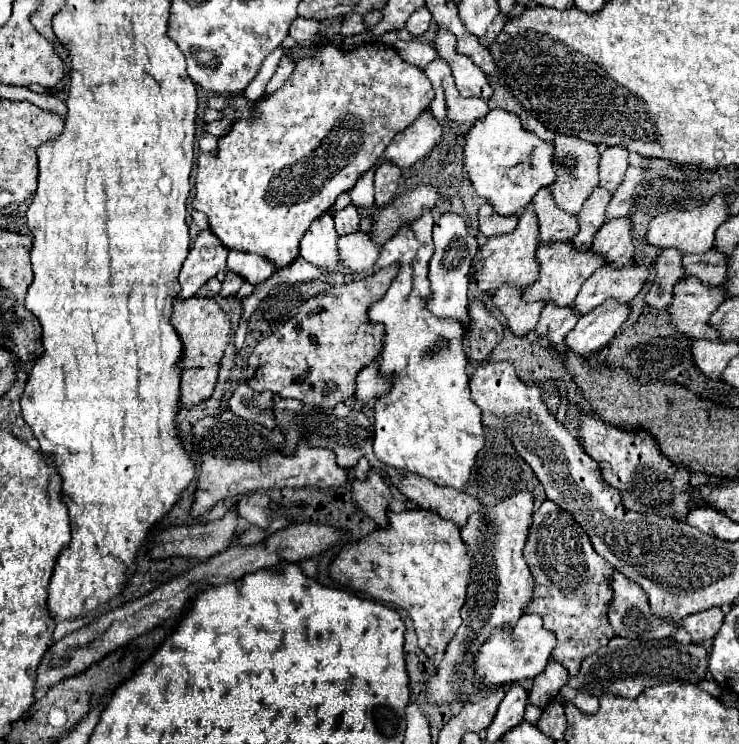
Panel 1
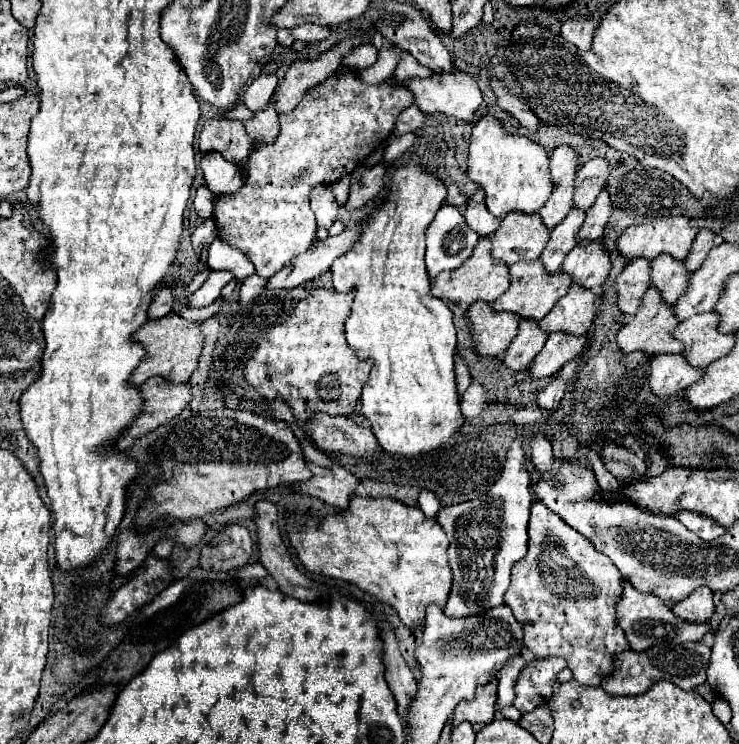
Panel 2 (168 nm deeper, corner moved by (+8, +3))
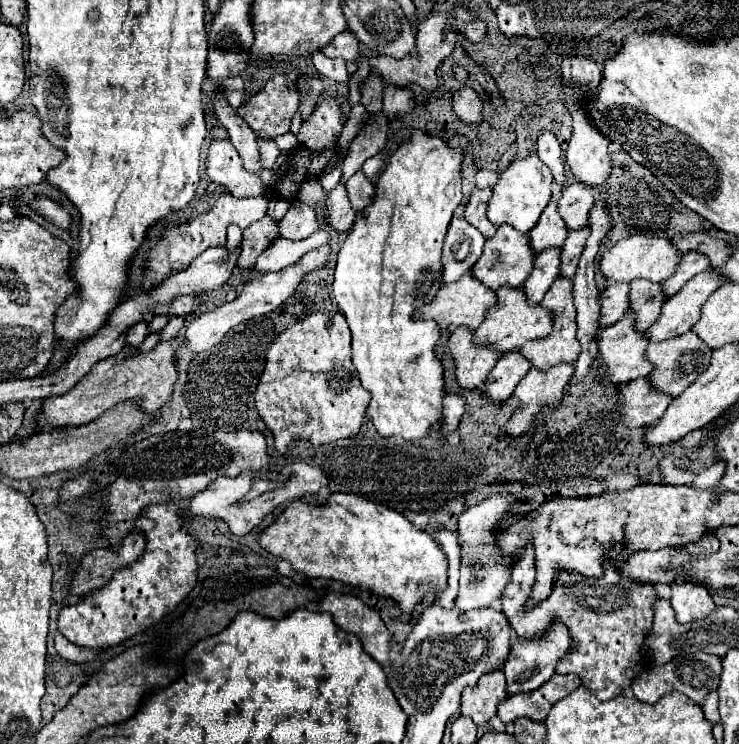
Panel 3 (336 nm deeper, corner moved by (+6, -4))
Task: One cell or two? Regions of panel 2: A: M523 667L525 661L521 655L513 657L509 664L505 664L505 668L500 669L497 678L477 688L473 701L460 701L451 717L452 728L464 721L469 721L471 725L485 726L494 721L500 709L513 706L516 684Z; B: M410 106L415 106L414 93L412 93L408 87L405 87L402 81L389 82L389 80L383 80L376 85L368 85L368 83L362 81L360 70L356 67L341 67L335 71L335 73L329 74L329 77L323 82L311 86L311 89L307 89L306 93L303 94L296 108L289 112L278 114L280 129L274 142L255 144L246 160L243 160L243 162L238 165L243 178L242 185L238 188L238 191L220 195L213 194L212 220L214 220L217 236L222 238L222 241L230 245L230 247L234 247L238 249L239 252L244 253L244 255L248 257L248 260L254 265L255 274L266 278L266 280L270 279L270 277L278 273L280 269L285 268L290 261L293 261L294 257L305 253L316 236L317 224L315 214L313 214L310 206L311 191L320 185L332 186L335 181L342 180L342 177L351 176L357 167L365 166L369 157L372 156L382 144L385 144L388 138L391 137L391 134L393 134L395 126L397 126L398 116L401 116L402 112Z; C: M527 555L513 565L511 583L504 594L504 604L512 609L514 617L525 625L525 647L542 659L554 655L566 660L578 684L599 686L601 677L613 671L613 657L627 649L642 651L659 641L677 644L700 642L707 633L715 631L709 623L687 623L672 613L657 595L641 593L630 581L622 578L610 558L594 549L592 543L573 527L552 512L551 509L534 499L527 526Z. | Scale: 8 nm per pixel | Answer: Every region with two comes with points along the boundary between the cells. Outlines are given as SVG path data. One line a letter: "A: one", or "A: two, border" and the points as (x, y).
A: two, border (497, 678), (496, 698), (494, 701), (494, 711), (496, 713)
B: one
C: two, border (621, 577), (621, 593), (614, 611), (615, 622), (625, 635), (631, 648)

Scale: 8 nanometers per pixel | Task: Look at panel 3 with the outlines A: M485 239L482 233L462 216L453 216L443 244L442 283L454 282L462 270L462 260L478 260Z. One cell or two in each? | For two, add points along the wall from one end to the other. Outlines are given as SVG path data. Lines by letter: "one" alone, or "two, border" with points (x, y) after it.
A: one

